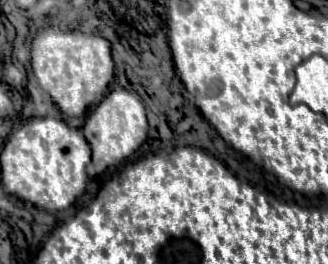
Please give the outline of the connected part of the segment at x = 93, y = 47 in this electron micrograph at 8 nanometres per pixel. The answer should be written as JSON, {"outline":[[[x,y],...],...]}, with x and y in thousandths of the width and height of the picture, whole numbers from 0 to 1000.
{"outline":[[[128,110],[98,155],[98,269],[116,322],[207,443],[250,443],[268,405],[305,390],[348,292],[341,170],[311,140]]]}

